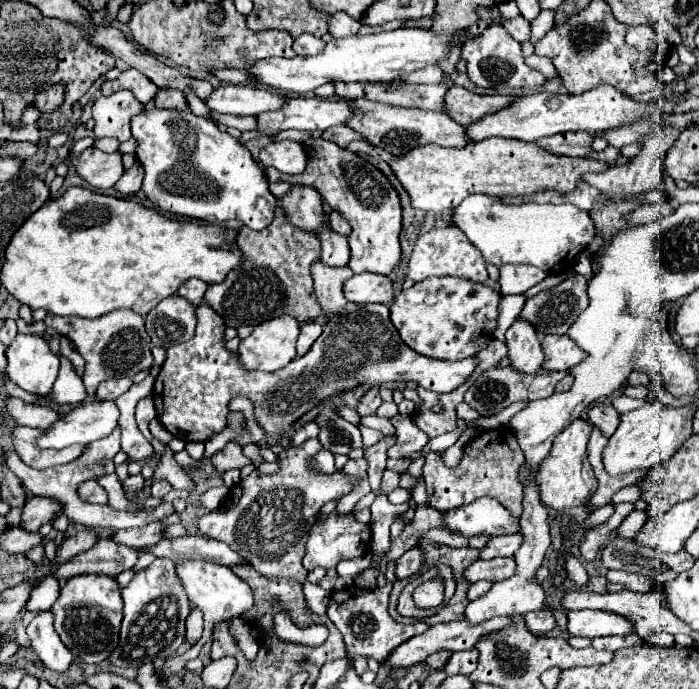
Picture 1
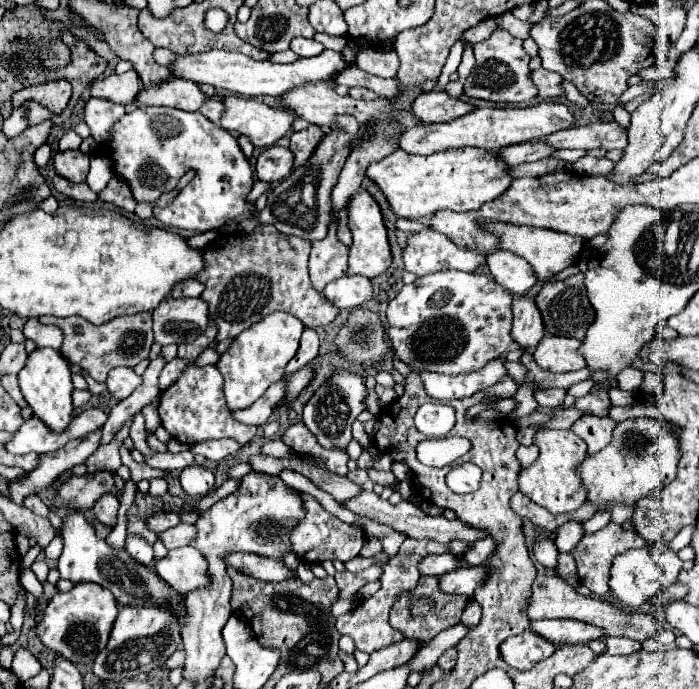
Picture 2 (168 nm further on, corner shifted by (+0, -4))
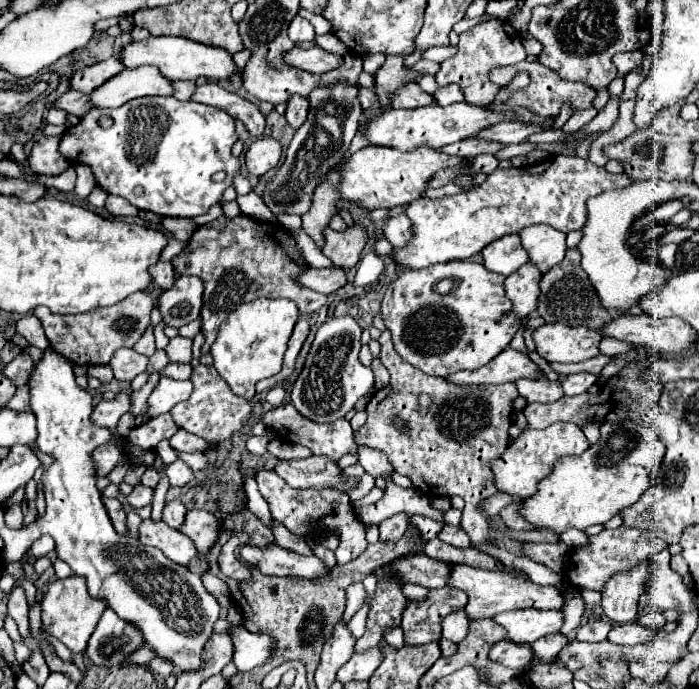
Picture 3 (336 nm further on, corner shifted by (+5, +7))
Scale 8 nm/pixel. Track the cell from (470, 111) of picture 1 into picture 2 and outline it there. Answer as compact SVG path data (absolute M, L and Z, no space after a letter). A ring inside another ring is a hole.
M433 90L419 94L413 102L413 114L423 122L449 122L475 110L473 104L459 98L451 98L445 90Z

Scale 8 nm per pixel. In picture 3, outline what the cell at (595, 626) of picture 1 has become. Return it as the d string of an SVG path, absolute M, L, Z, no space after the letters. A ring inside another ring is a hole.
M520 609L512 613L498 613L494 621L506 629L508 641L530 645L544 635L558 633L564 621L564 613L562 611L540 611L540 609Z

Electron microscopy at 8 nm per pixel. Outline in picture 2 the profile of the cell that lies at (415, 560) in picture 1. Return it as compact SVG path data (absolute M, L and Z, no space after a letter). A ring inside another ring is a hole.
M429 554L425 556L425 560L421 560L419 568L421 568L421 574L423 576L441 576L441 574L447 574L459 566L465 566L461 562L455 560L455 556L451 554Z

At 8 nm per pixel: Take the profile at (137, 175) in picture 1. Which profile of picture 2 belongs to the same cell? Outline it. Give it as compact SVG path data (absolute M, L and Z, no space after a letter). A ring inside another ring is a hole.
M113 176L107 184L105 190L99 192L99 198L105 200L105 202L111 202L119 208L123 208L125 212L133 212L135 210L135 200L133 200L133 194L131 194L131 188L119 178L119 176Z

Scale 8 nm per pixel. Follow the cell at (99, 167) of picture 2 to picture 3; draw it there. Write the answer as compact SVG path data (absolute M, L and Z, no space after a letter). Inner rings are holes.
M74 165L74 169L76 169L76 173L78 173L74 193L76 193L80 199L86 199L86 197L90 195L90 191L94 189L94 177L92 177L90 169L84 167L84 165Z

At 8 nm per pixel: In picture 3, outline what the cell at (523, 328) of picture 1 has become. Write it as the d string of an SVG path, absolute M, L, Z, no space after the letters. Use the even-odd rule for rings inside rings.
M532 261L524 263L520 269L516 269L516 273L506 277L504 281L506 297L514 303L514 313L518 315L518 319L526 319L536 311L540 279L542 273L536 269L536 265L532 265Z

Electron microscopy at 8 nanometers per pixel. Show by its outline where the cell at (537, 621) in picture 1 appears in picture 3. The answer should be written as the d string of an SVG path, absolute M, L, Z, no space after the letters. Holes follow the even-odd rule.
M504 639L490 649L490 659L504 665L504 667L524 671L528 667L528 663L532 661L532 647L530 645L516 645L516 643L510 643Z

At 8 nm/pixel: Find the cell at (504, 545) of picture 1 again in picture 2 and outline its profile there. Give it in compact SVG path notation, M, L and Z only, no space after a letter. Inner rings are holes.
M485 538L485 540L477 540L475 544L471 544L471 550L465 556L465 560L471 564L471 566L479 566L483 564L491 554L493 554L493 548L497 544L493 544L493 538Z

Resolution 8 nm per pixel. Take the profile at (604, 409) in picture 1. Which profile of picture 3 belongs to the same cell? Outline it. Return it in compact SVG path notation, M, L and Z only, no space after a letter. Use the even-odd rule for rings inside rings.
M582 371L582 373L568 375L564 379L562 387L564 387L564 393L566 395L580 395L580 393L586 393L594 383L596 383L596 375Z

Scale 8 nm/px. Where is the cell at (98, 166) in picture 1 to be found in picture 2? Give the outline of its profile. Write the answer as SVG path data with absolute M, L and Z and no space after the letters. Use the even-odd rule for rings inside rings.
M81 150L57 152L53 156L53 166L59 176L73 182L85 182L85 172L89 172L89 156Z

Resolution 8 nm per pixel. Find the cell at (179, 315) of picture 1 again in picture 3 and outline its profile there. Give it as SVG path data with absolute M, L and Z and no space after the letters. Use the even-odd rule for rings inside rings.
M182 275L176 279L176 285L160 295L160 313L166 325L182 327L200 317L204 283L200 277Z

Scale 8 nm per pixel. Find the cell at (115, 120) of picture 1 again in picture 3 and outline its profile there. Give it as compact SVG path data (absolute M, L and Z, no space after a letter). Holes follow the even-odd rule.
M68 89L60 99L56 99L54 103L46 105L46 109L62 109L66 113L74 113L78 117L84 117L90 107L88 107L88 97L84 93L76 93L72 89Z

